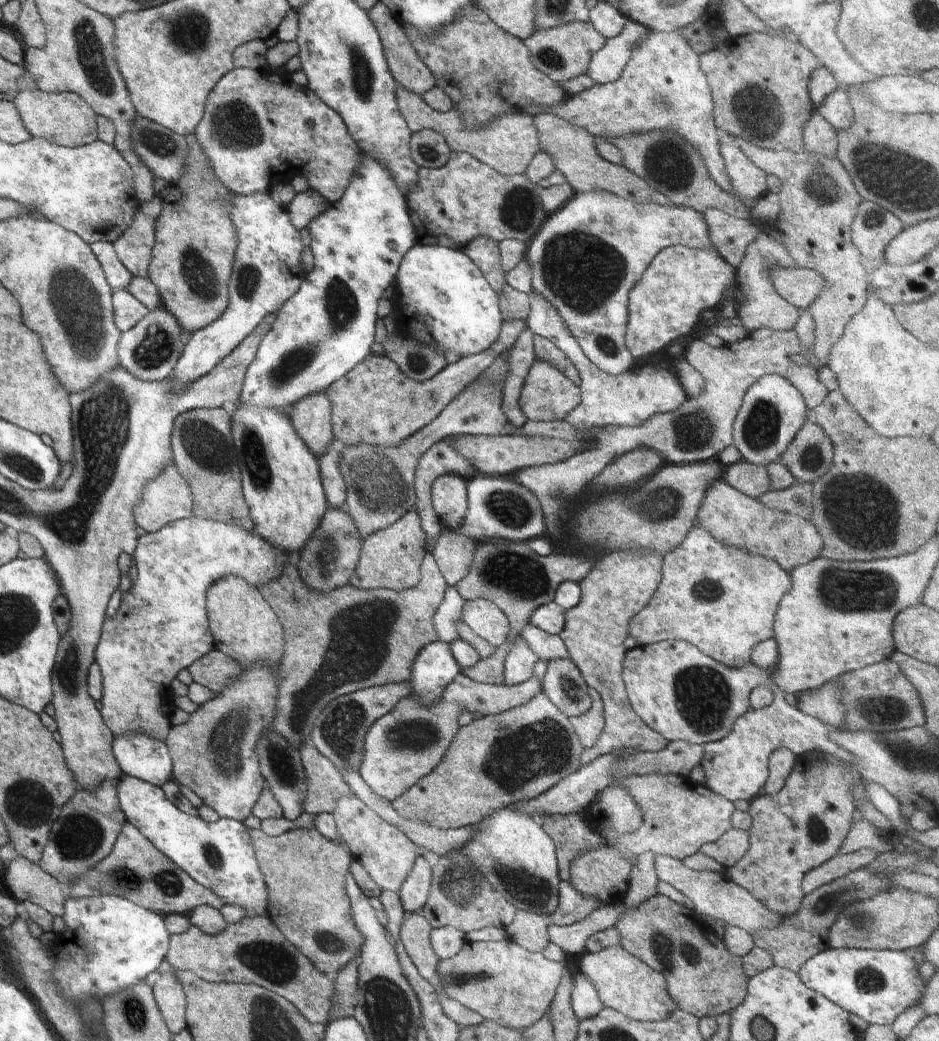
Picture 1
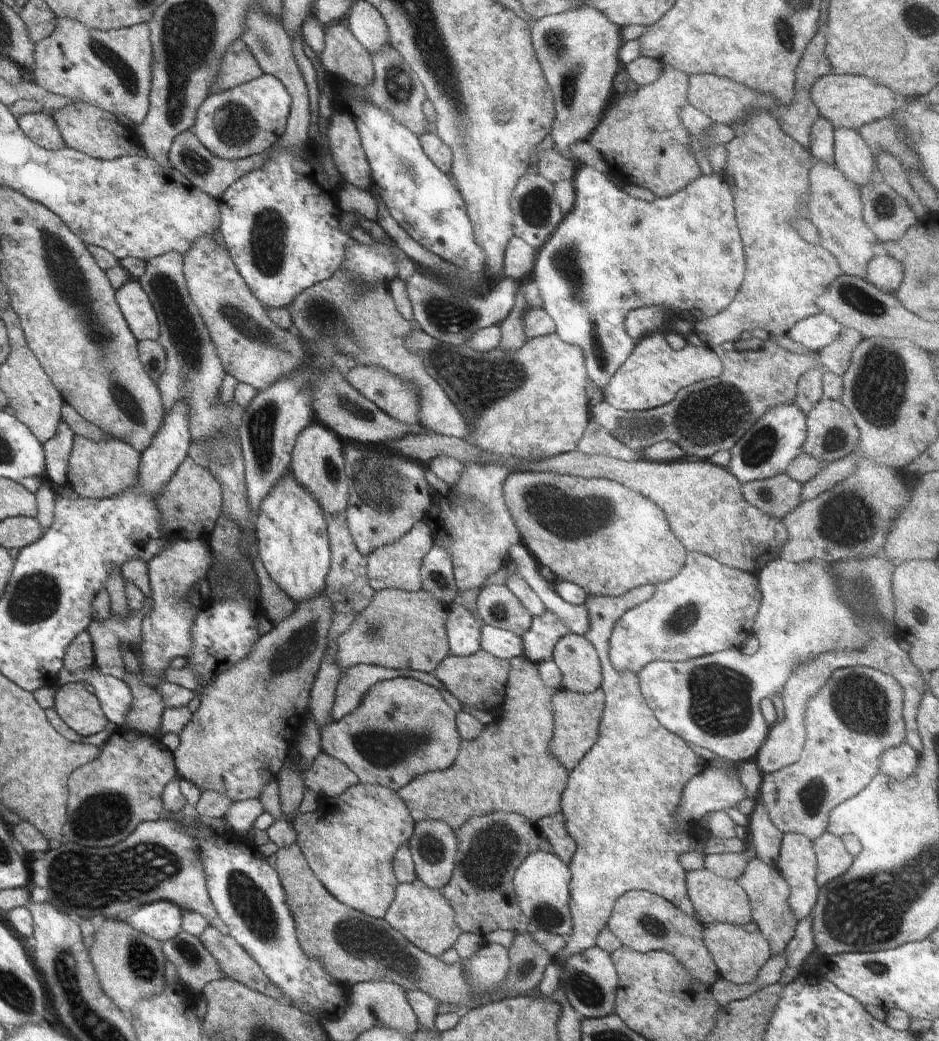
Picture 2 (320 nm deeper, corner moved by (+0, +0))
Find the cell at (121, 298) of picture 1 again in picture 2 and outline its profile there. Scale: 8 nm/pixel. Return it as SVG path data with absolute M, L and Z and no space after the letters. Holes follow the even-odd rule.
M130 278L117 288L115 299L137 341L159 339L159 320L155 308L137 279Z

